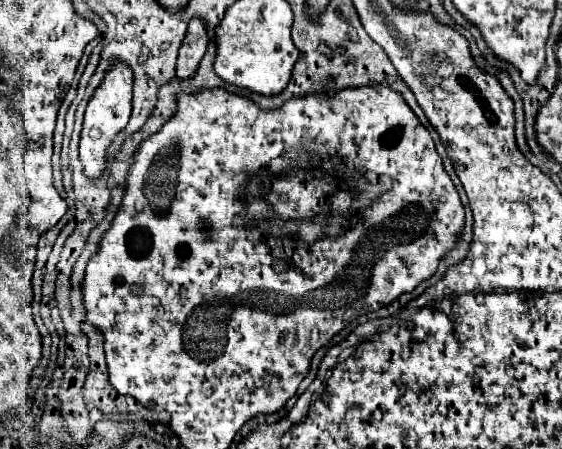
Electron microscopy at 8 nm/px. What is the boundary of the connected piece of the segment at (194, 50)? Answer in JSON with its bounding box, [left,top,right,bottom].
[176,19,210,79]

